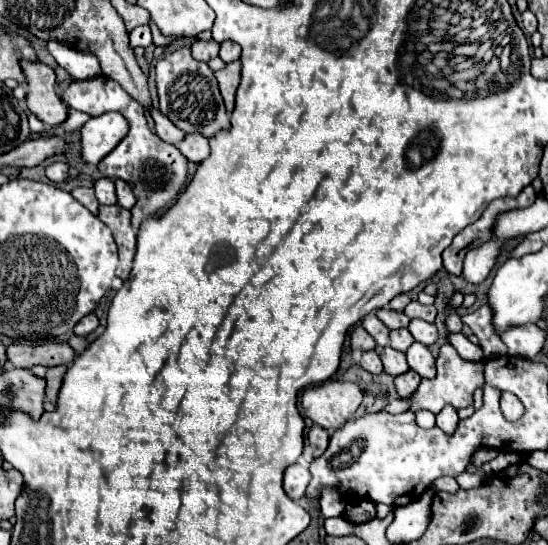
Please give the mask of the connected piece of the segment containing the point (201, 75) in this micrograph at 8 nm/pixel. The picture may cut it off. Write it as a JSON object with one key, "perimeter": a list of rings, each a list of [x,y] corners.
{"perimeter":[[[187,46],[167,54],[155,66],[157,90],[159,90],[159,110],[181,130],[203,134],[207,138],[221,130],[229,130],[229,114],[225,110],[217,80],[207,62],[197,62]]]}

